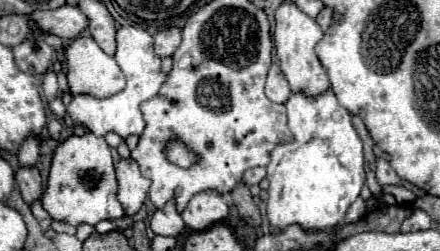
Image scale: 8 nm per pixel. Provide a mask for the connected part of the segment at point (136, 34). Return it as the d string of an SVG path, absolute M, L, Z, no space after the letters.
M132 25L120 27L116 41L118 41L116 61L126 77L124 91L120 91L112 97L106 97L106 99L90 99L88 95L76 95L72 99L72 103L68 105L68 113L74 121L82 123L98 137L104 137L106 133L114 131L122 139L126 139L128 135L140 135L144 131L146 121L142 117L140 105L142 105L142 101L158 95L158 89L168 79L168 75L160 69L160 57L154 53L154 37L146 29L132 27Z

